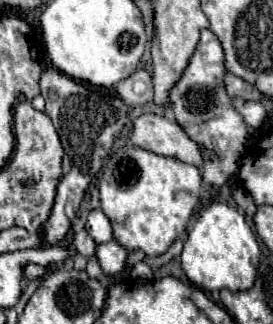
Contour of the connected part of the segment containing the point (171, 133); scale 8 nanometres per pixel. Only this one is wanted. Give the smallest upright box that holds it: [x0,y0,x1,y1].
[128,112,202,168]

